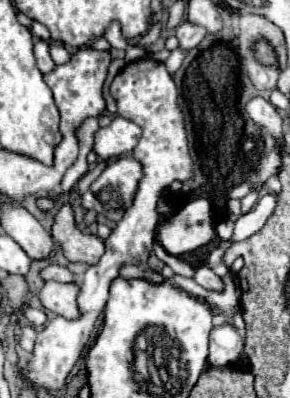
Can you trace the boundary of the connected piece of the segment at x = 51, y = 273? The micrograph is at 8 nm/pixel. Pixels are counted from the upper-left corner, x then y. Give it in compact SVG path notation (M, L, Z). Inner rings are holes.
M50 264L46 266L42 272L40 272L42 280L56 280L56 282L76 282L76 276L68 270L68 268L62 268L62 266L56 266L56 264Z

